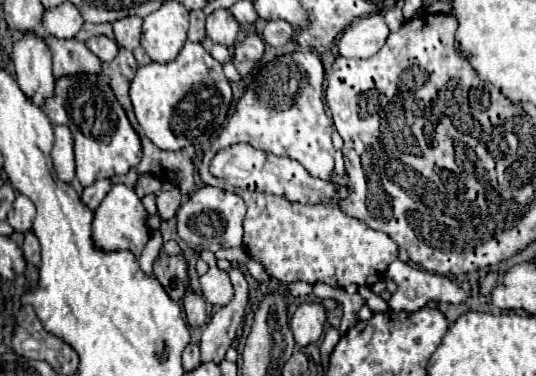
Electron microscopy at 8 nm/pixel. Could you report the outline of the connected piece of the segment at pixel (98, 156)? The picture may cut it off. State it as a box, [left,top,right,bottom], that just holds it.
[43,73,141,185]

